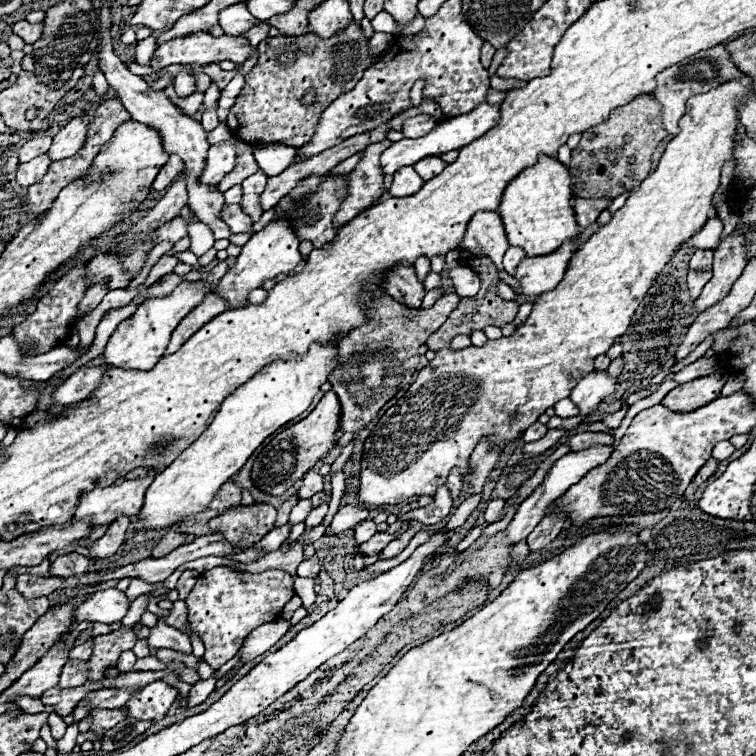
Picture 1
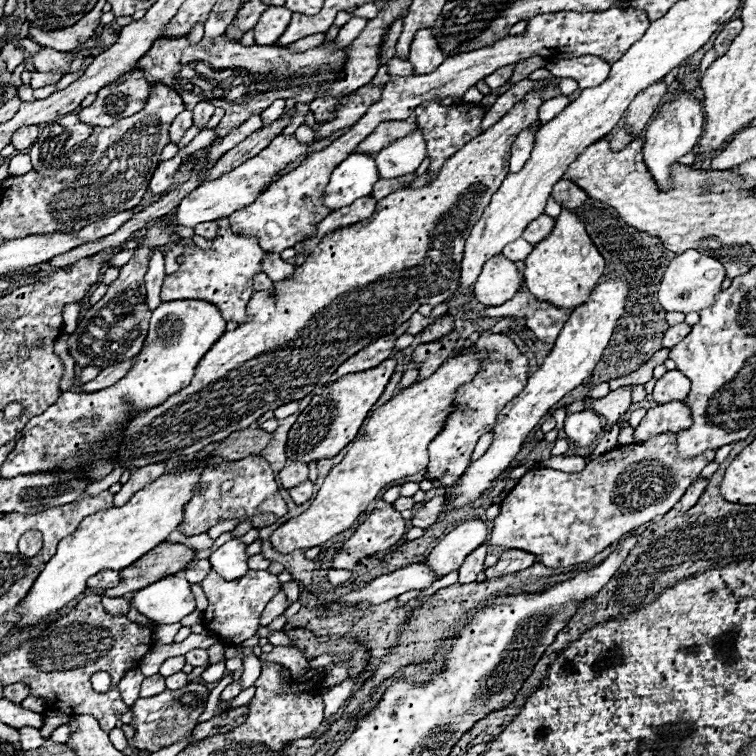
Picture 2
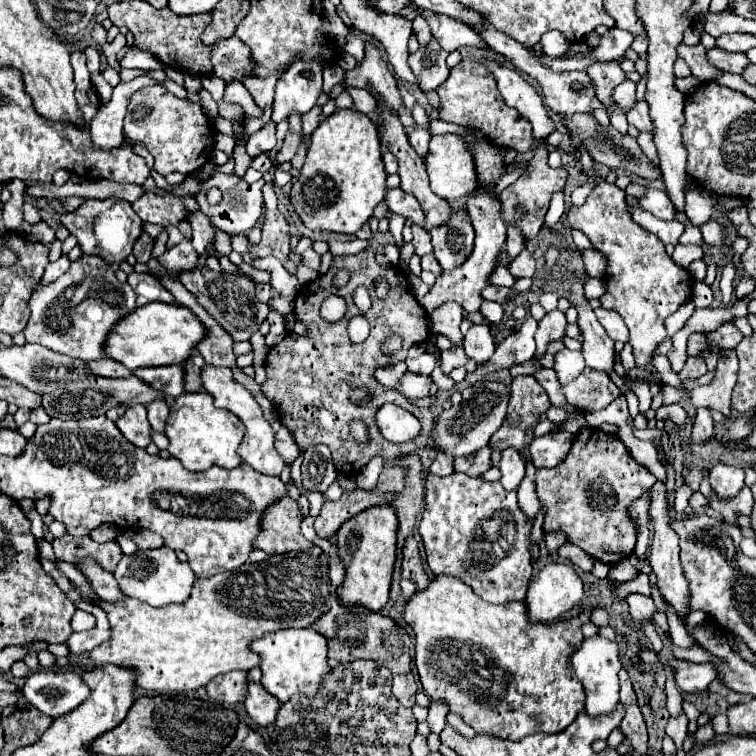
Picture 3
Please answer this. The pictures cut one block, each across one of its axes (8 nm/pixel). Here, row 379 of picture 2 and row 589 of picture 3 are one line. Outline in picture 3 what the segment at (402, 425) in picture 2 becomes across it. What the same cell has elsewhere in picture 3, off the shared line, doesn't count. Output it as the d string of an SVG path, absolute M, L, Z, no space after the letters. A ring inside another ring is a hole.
M436 576L430 586L416 592L404 608L404 620L416 634L414 660L424 692L432 700L448 702L450 712L462 716L476 732L508 740L522 740L534 732L556 734L570 726L576 720L576 714L584 710L586 694L582 694L582 682L578 682L578 678L574 678L574 670L570 670L570 656L584 642L582 625L590 622L590 618L591 611L550 624L532 622L524 600L490 604L474 594L474 590L462 580L452 576Z

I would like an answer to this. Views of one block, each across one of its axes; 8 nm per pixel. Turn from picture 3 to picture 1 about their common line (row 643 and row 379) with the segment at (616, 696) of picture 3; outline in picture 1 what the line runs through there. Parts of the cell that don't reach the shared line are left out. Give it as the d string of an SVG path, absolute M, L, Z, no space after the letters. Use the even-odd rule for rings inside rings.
M590 372L572 388L570 400L578 406L578 416L594 416L598 414L604 396L612 394L614 388L616 380L610 378L606 372Z

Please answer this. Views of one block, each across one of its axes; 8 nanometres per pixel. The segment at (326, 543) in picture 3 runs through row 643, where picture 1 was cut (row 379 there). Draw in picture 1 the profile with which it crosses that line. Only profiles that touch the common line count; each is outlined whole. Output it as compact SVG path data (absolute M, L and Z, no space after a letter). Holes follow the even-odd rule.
M456 292L444 294L432 308L408 308L392 296L374 300L370 320L338 342L336 366L328 376L342 404L340 432L358 432L364 428L400 388L412 382L412 374L418 366L418 348L446 322L450 312L458 306L458 300L460 296Z

